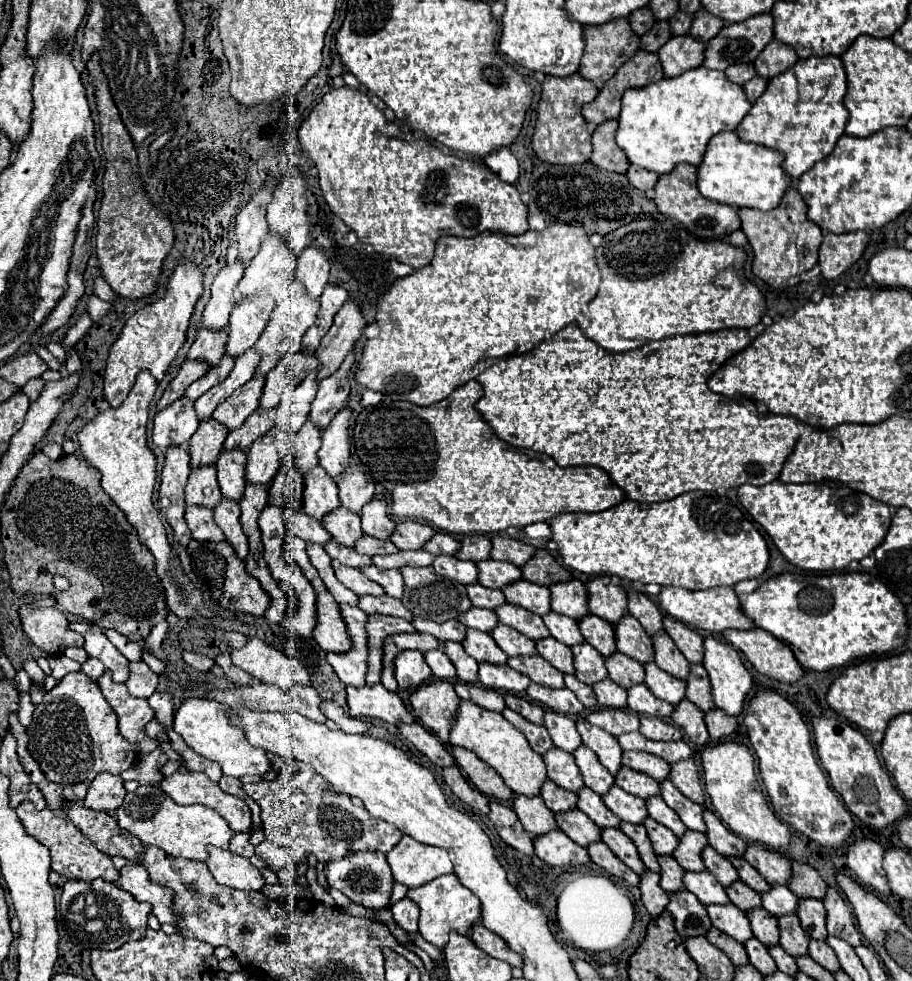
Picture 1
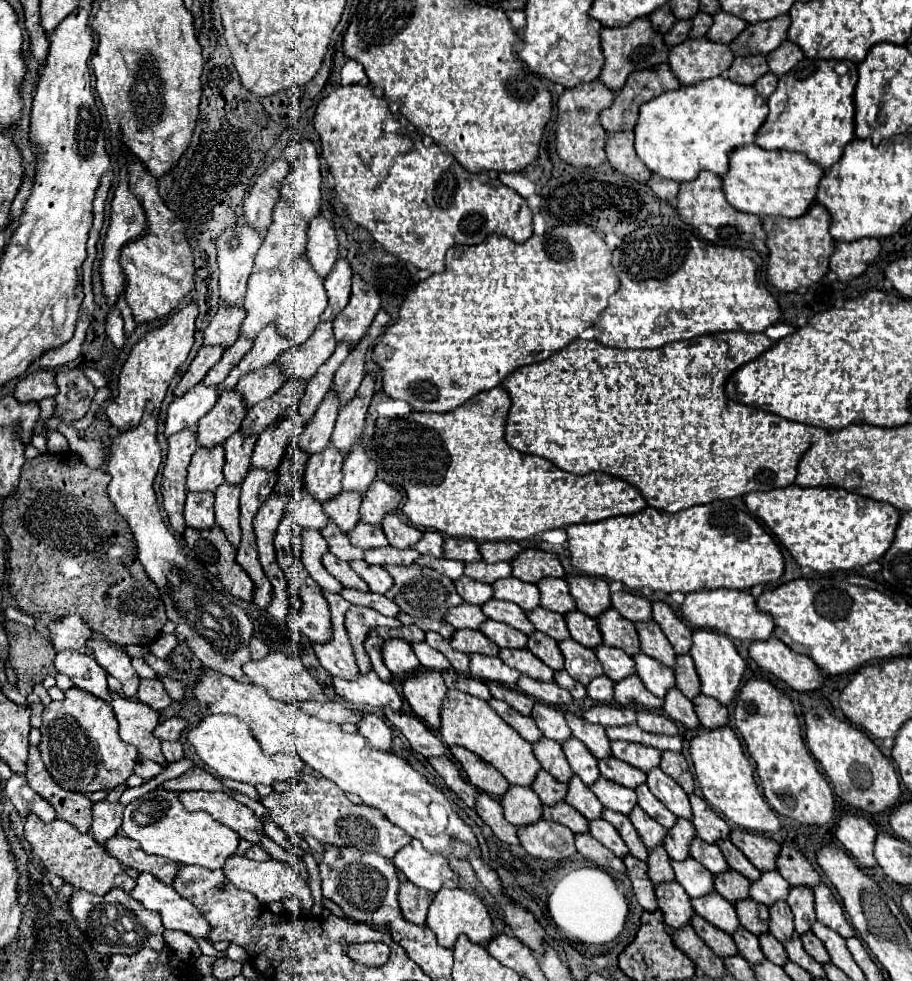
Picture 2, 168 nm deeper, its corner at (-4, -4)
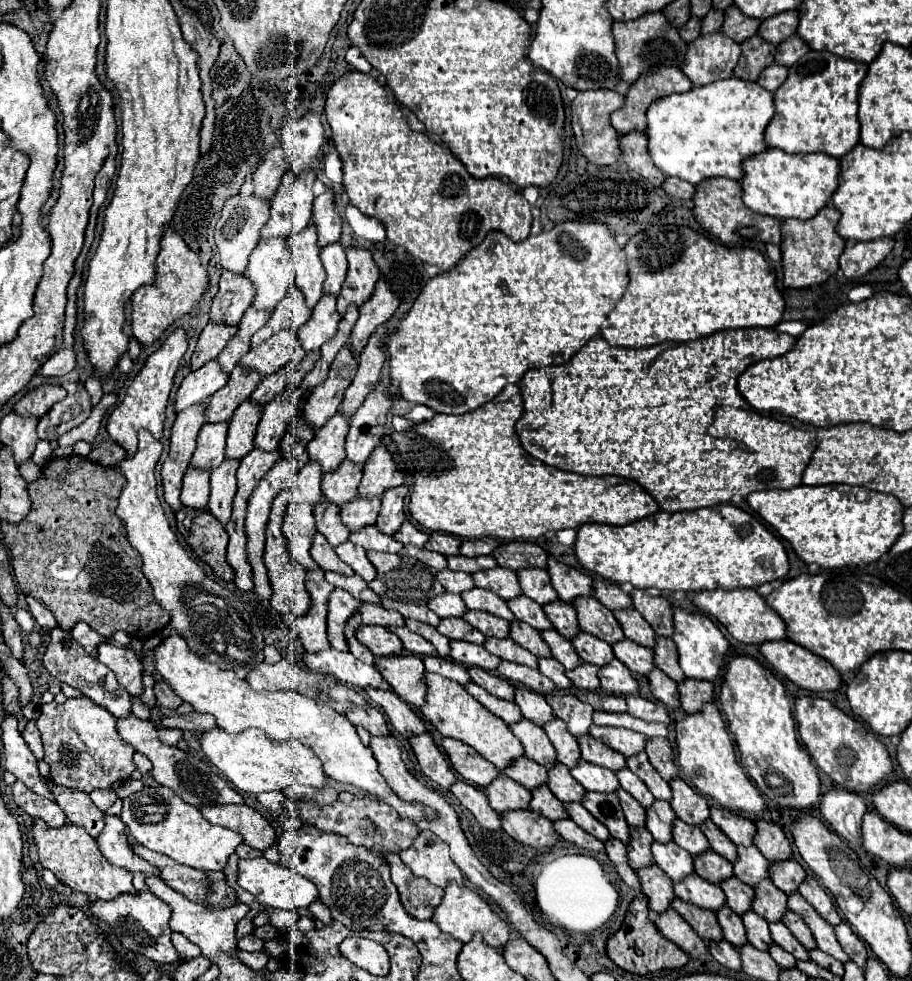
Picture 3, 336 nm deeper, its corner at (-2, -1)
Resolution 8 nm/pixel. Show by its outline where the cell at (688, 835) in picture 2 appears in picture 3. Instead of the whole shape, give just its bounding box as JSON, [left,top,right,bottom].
[645,800,675,842]

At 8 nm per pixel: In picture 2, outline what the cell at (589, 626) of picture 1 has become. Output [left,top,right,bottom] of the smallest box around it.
[565,611,603,649]

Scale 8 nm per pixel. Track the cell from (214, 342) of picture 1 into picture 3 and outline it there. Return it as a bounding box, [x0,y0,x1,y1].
[211,270,253,324]

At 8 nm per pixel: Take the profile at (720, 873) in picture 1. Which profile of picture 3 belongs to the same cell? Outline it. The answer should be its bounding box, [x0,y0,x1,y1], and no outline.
[673,818,709,856]

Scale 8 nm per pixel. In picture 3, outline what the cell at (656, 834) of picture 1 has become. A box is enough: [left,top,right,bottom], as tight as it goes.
[615,788,645,828]

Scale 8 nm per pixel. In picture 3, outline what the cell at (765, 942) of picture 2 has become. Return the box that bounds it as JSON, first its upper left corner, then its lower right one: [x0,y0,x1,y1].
[741,910,773,950]

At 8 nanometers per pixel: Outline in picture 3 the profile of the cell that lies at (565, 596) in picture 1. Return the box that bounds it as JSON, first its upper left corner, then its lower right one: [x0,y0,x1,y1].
[517,568,557,604]

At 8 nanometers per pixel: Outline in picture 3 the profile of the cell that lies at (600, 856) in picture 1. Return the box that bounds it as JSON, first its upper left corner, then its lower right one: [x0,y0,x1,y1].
[553,818,603,852]

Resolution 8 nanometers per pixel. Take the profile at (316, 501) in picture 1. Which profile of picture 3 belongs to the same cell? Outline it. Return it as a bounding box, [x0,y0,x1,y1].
[307,410,349,470]

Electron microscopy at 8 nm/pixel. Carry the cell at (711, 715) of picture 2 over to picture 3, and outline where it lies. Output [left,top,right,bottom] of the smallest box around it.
[679,678,713,714]

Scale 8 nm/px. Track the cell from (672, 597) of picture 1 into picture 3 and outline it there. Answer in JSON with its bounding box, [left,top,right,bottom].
[693,588,785,644]

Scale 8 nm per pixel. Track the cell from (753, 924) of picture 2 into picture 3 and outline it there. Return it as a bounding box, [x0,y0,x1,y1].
[719,878,753,914]

